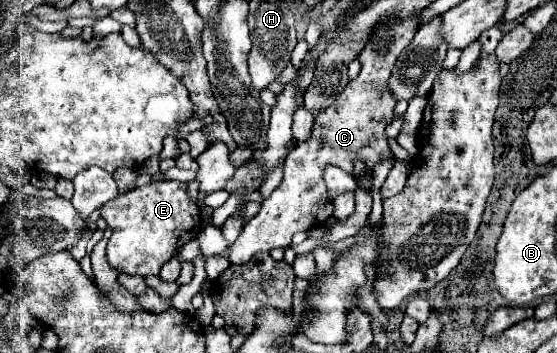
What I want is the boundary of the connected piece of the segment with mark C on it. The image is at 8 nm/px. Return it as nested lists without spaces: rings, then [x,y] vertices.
[[[415,17],[407,21],[385,21],[371,35],[367,47],[359,55],[363,65],[357,79],[353,79],[343,93],[337,95],[335,103],[329,105],[315,117],[311,137],[305,143],[299,143],[295,151],[285,159],[285,173],[281,185],[261,203],[259,213],[249,219],[233,245],[229,245],[229,263],[243,265],[259,251],[271,251],[273,247],[289,247],[291,237],[297,231],[307,231],[311,227],[323,225],[331,213],[333,205],[327,195],[323,181],[323,169],[327,165],[337,165],[343,171],[351,173],[361,185],[371,181],[373,167],[391,157],[391,149],[385,137],[385,127],[393,119],[393,107],[397,99],[387,89],[387,79],[399,57],[399,53],[413,41],[417,33]]]

